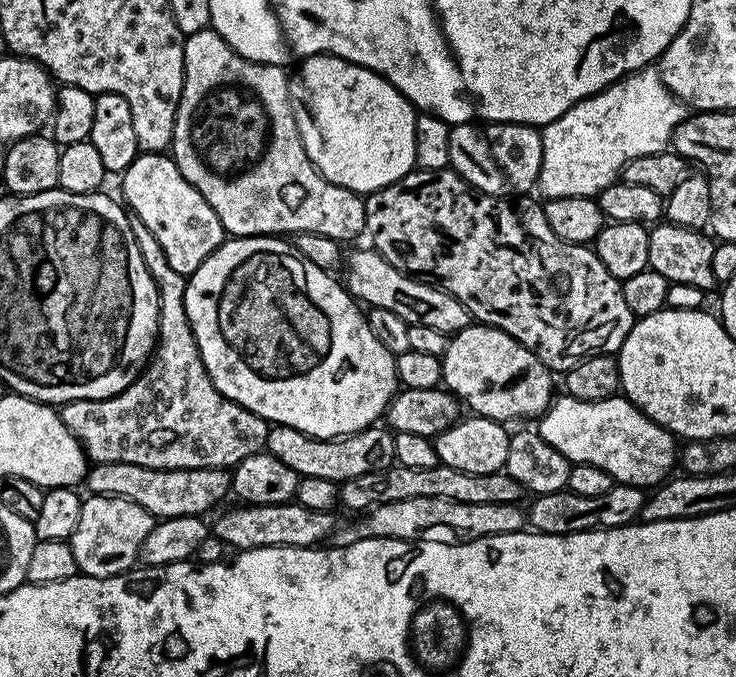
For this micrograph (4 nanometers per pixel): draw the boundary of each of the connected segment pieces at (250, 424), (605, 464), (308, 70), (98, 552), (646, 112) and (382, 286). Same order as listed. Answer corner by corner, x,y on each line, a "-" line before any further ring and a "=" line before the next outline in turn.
132,220
132,233
138,242
142,262
146,262
146,270
150,270
160,295
160,331
154,355
147,361
140,375
118,395
105,400
72,400
59,409
60,421
75,434
89,461
96,464
133,464
166,472
173,472
179,468
235,469
247,456
253,456
267,445
270,425
268,421
246,410
242,405
227,400
213,386
200,357
192,333
192,324
186,314
186,278
178,274
174,266
170,266
162,246
158,246
158,238
154,238
154,234
150,234
150,230
146,230
146,226
142,226
140,220
=
567,394
557,395
552,403
544,409
538,423
540,423
538,425
540,436
546,442
550,442
550,446
554,446
554,450
561,452
573,464
593,464
606,470
606,474
610,474
617,484
629,484
652,490
669,479
670,473
673,471
671,468
675,469
678,464
677,437
673,436
667,428
652,421
631,400
620,394
598,402
586,402
=
306,56
299,64
300,69
291,73
288,82
294,122
298,126
302,146
306,146
308,159
330,183
357,194
371,194
413,171
416,162
414,122
418,112
389,80
340,56
=
89,495
80,505
78,526
70,541
77,569
83,575
103,580
125,575
141,555
153,523
150,513
133,500
124,500
120,496
=
655,67
625,76
606,90
578,102
562,118
543,125
538,192
549,200
567,196
599,197
603,188
617,183
626,162
642,154
665,151
672,132
685,115
685,105
669,92
=
367,251
352,252
349,256
347,253
346,256
346,287
361,305
369,309
390,310
390,314
398,314
398,318
402,318
408,325
431,326
432,329
445,334
461,332
470,323
466,306
462,306
458,298
454,298
435,283
399,272
394,266
390,266
390,262
386,262
386,258
379,252

